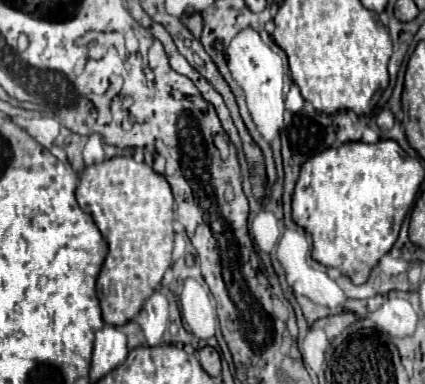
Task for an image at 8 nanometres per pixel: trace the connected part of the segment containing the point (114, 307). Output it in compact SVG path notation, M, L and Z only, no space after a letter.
M116 156L84 168L76 188L76 200L94 218L108 242L108 256L96 284L102 318L106 324L122 326L140 312L172 264L174 196L170 184L146 162Z

